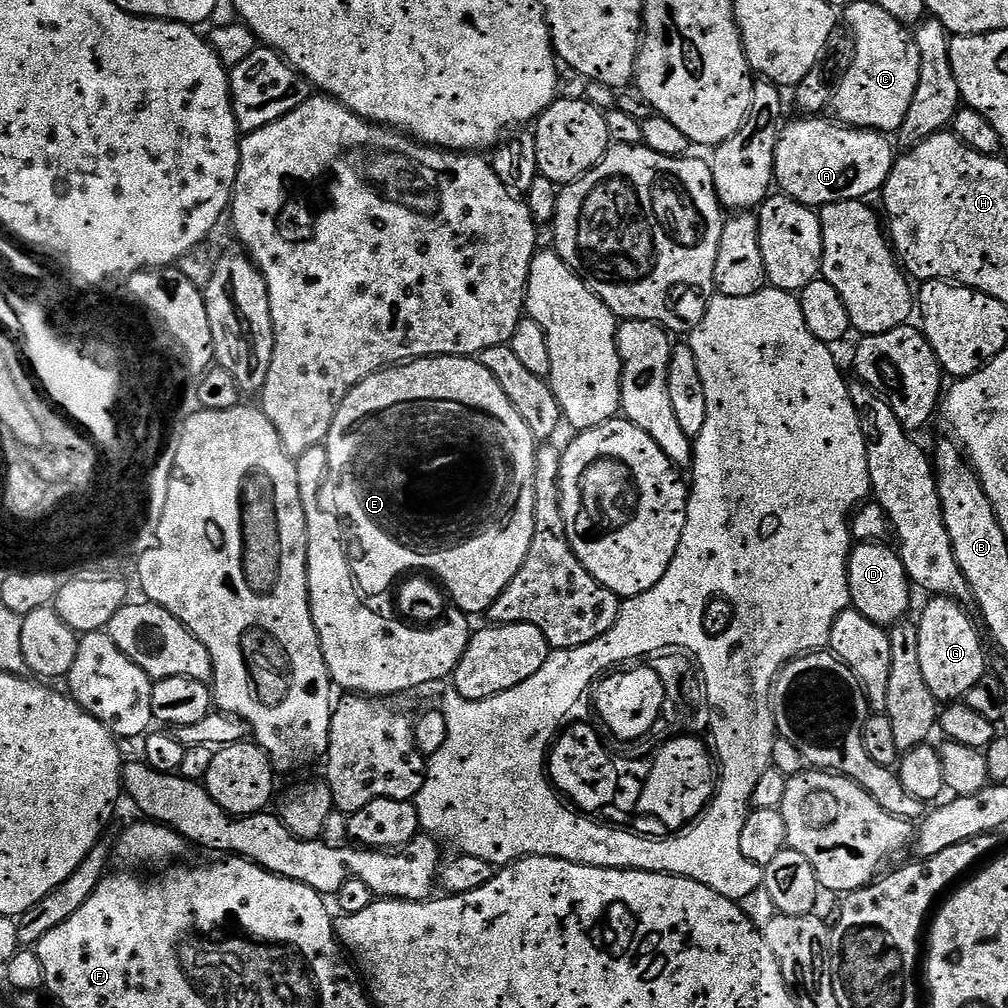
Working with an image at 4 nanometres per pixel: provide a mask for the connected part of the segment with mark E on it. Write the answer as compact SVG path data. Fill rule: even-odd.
M427 356L424 360L410 360L407 364L385 368L382 372L375 372L372 376L367 376L362 382L358 382L358 386L354 386L354 390L350 390L350 394L346 394L342 406L338 406L338 414L334 414L334 422L328 431L326 447L328 449L327 479L341 484L338 515L346 525L346 536L350 541L347 545L348 561L352 567L352 576L356 579L356 583L364 585L364 589L368 589L368 592L380 592L380 589L384 588L386 584L396 582L400 576L400 568L413 568L414 571L421 574L425 572L434 574L449 601L455 604L459 611L465 614L487 613L488 607L496 601L498 594L502 594L502 590L506 590L506 586L510 586L510 582L514 578L514 574L518 574L522 562L526 562L526 554L530 550L530 538L534 538L534 490L536 489L536 449L538 447L538 441L530 434L530 426L526 426L526 422L522 422L522 414L518 414L518 410L514 410L514 406L510 406L510 398L506 398L502 386L498 386L498 382L494 378L494 374L490 374L490 370L486 370L486 366L482 366L479 359L466 356Z

